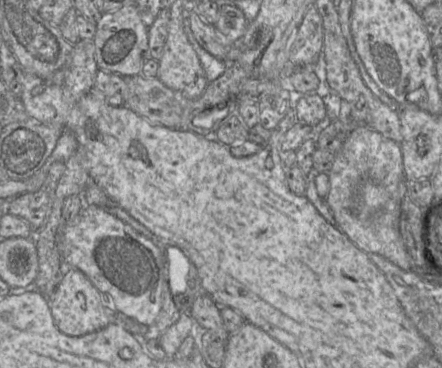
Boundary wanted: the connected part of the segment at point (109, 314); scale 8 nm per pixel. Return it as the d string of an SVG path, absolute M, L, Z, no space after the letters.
M65 268L49 301L55 326L67 336L80 337L98 331L112 322L119 321L117 311L103 304L101 292L83 272L75 268Z

